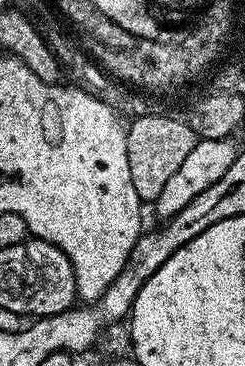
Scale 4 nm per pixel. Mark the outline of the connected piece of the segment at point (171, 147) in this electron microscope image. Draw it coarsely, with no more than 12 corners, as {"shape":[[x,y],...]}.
{"shape":[[184,118],[128,124],[127,165],[142,204],[152,204],[195,149]]}

